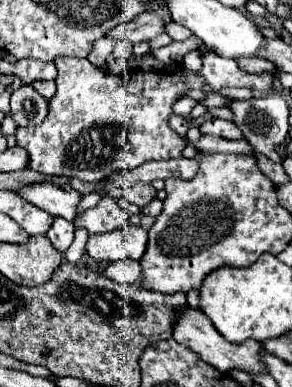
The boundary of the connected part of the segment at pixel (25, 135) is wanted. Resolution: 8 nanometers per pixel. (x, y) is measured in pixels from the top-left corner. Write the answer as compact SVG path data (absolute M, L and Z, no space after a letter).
M213 52L201 56L203 68L199 72L179 66L177 72L135 72L133 76L119 76L103 72L87 58L55 58L59 76L57 94L51 98L49 116L31 128L17 128L17 146L29 154L29 170L49 176L79 178L83 182L101 182L121 170L133 170L151 160L179 158L185 142L171 130L169 118L173 104L191 88L211 86L215 90L239 86L257 94L275 90L273 72L251 74Z

